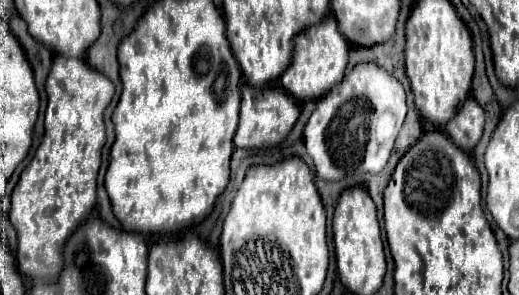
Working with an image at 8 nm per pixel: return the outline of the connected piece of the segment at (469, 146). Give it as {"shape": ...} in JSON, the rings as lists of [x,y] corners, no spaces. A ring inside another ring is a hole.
{"shape":[[[468,97],[468,101],[464,101],[460,107],[460,113],[456,113],[456,117],[452,117],[444,129],[454,145],[464,151],[472,151],[480,141],[484,129],[484,111],[478,101],[474,97]]]}

